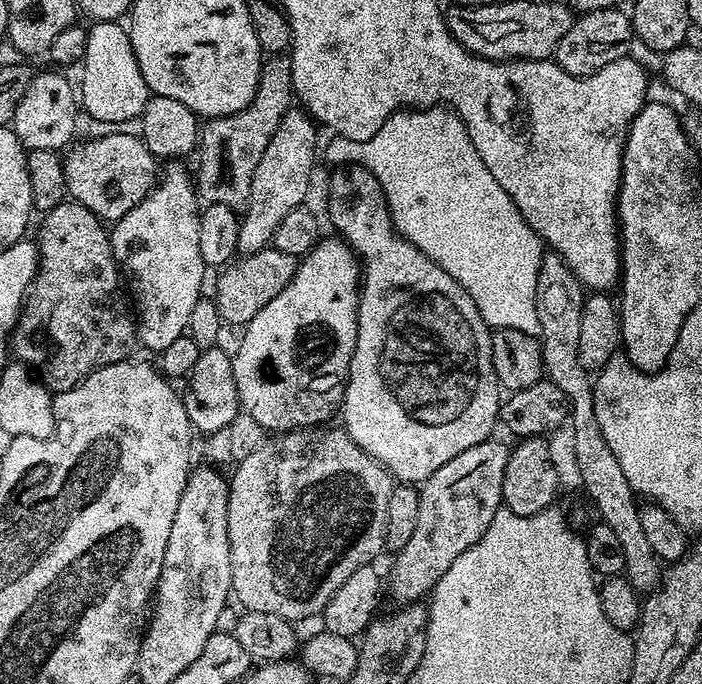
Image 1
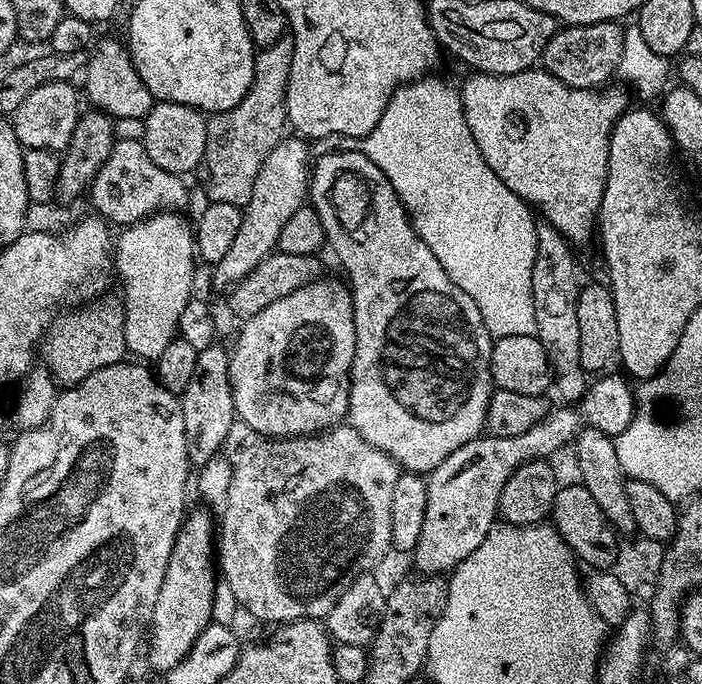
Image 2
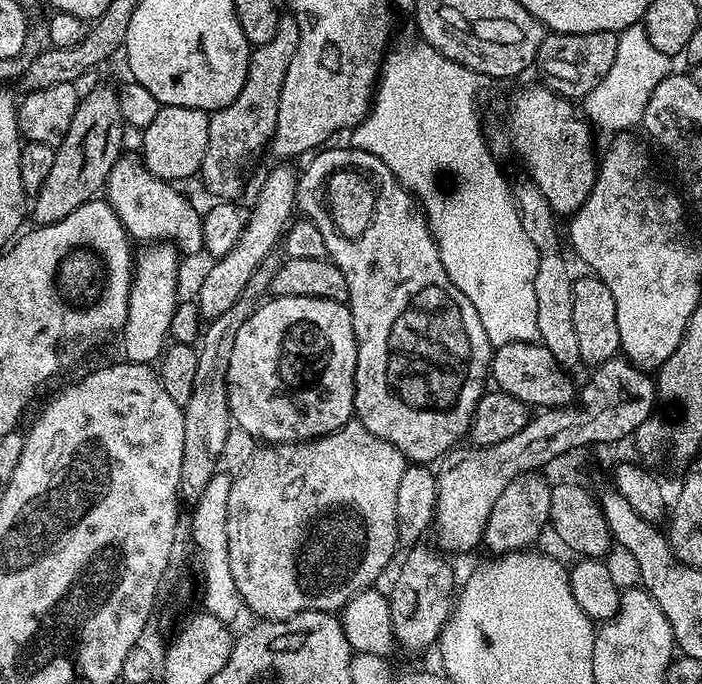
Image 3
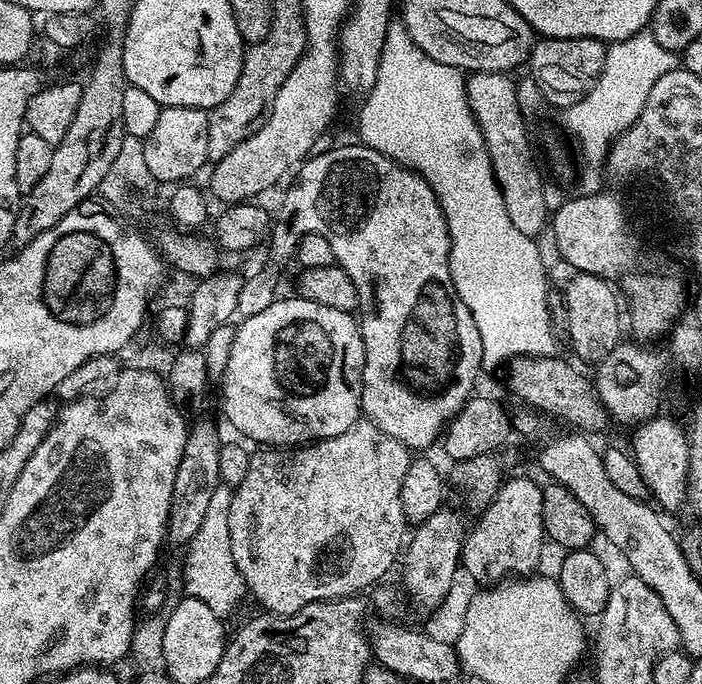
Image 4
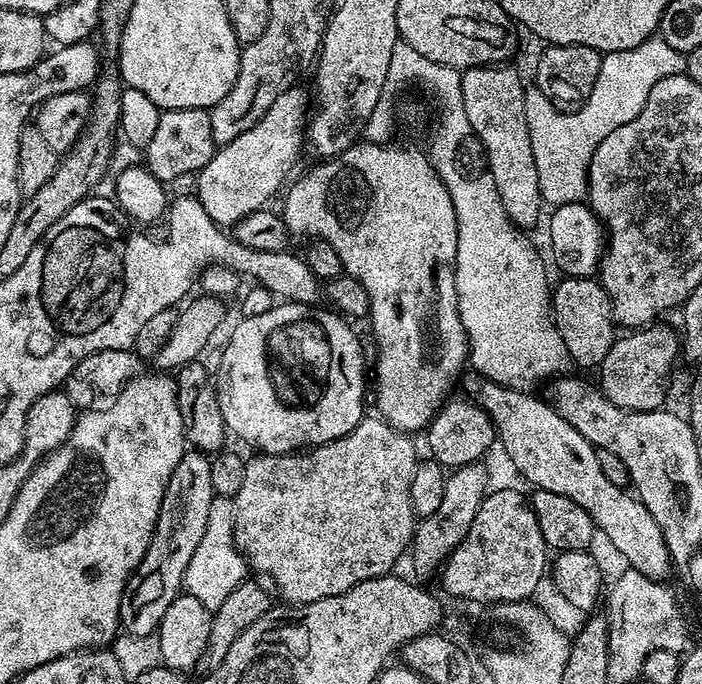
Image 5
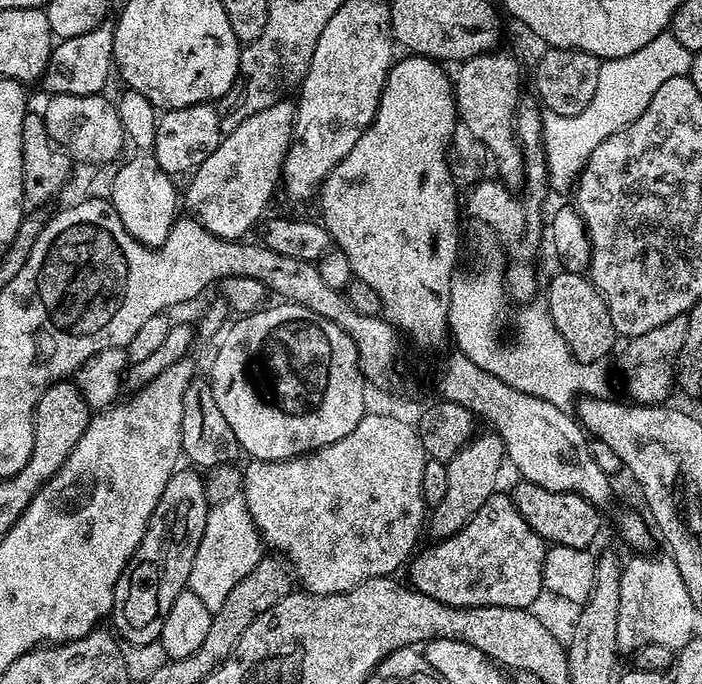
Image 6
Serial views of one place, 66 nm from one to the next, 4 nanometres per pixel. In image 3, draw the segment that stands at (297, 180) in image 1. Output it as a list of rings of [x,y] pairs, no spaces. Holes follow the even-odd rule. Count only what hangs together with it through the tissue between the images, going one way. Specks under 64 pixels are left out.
[[[272,168],[268,172],[268,177],[261,182],[256,205],[251,205],[246,230],[242,230],[242,238],[238,238],[234,250],[230,250],[230,254],[219,257],[213,263],[216,265],[200,280],[200,293],[194,296],[194,303],[200,309],[201,317],[205,321],[218,318],[218,314],[226,314],[226,310],[230,310],[230,306],[234,306],[234,302],[238,302],[238,298],[246,290],[246,282],[250,282],[254,270],[258,270],[260,263],[277,251],[297,211],[297,179],[297,169]]]

